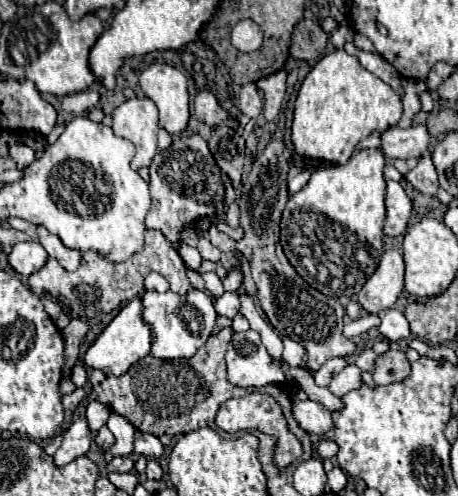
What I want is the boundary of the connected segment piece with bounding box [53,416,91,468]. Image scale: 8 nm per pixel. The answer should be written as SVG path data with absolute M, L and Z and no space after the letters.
M85 416L77 418L71 428L63 434L63 442L59 446L59 450L53 456L53 462L57 468L63 468L65 464L69 464L71 460L87 454L91 446L91 432L87 428L87 420Z

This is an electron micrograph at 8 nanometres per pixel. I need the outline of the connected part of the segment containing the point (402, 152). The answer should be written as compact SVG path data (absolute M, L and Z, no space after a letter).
M411 126L411 128L387 128L381 134L381 152L389 158L419 158L429 150L431 136L427 132L427 126Z

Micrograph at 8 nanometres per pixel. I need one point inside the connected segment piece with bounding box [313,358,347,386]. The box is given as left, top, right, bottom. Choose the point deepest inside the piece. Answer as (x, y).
(323, 376)

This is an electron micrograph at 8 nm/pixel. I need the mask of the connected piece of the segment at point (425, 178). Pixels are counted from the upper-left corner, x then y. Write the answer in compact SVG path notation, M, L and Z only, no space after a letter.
M429 156L419 158L417 166L413 170L409 170L409 174L405 174L405 180L415 190L419 190L421 194L429 194L429 196L435 196L435 192L439 188L439 184L437 184L437 172L435 172L435 166L433 166Z

